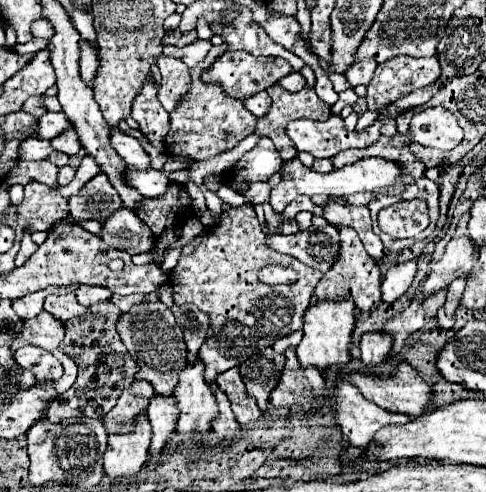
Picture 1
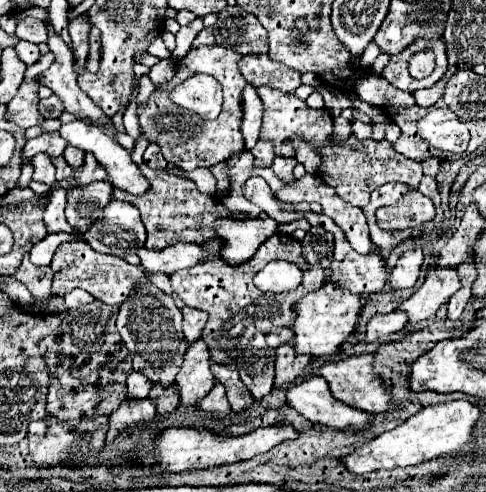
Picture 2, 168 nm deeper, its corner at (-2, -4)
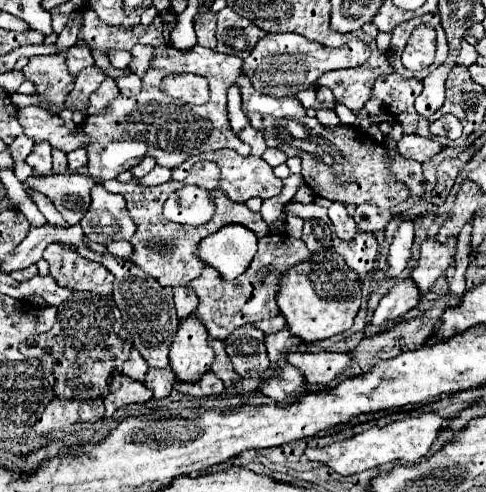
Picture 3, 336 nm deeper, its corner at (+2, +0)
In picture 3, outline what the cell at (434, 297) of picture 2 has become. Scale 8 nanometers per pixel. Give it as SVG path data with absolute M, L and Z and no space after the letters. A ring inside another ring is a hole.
M426 238L420 246L420 260L418 266L412 272L412 280L420 290L420 296L424 296L440 276L446 274L448 266L454 262L456 242L440 244L432 238Z

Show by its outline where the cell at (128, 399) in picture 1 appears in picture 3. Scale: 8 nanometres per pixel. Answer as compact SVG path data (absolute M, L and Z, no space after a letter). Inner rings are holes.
M132 350L130 358L124 362L124 374L132 380L144 380L146 372L148 372L148 364L144 362L144 358L140 358L136 350Z

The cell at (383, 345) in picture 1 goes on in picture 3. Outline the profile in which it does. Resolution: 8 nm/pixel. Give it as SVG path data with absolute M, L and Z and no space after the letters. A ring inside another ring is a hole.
M404 280L404 282L396 284L380 300L370 324L388 326L388 324L398 322L400 318L404 318L406 312L410 312L418 304L418 298L420 298L420 292L416 290L416 286L412 286L412 280Z

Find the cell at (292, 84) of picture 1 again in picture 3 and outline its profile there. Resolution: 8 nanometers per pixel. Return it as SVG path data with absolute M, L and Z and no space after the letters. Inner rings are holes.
M302 90L300 94L296 94L296 98L298 98L306 108L310 108L310 106L314 106L316 110L320 110L320 108L332 108L332 104L322 104L322 102L316 100L316 90Z

